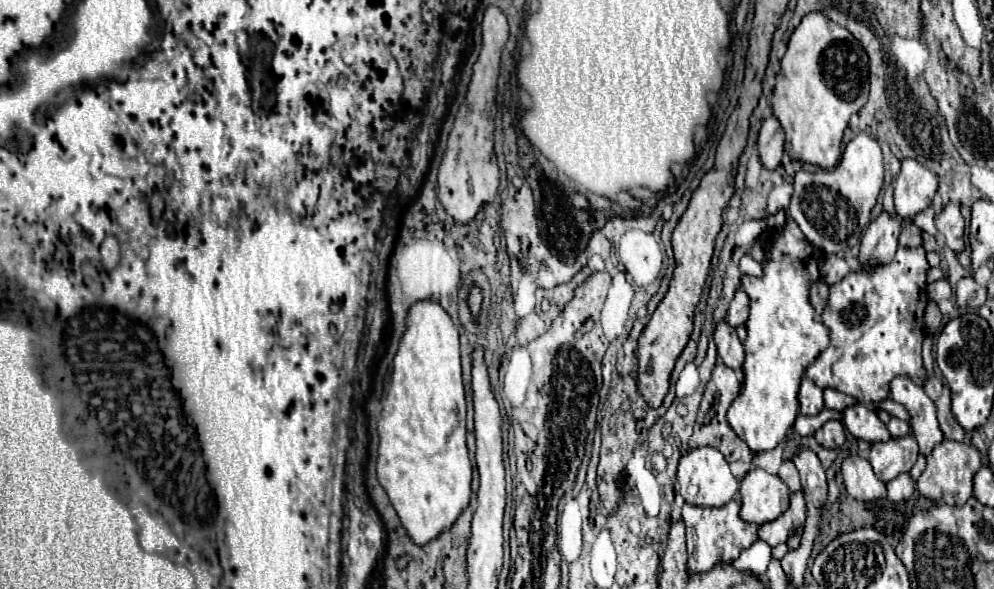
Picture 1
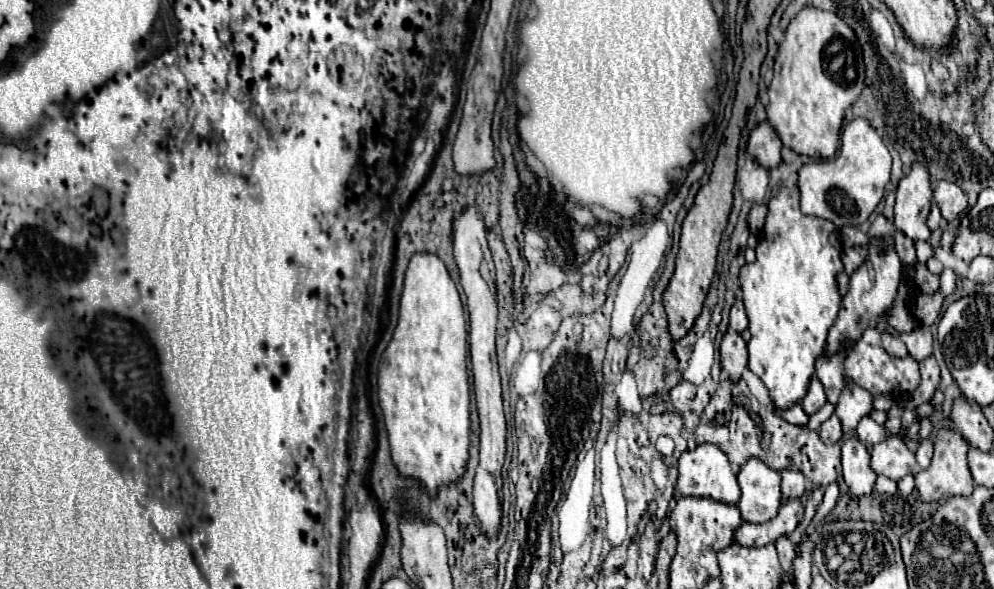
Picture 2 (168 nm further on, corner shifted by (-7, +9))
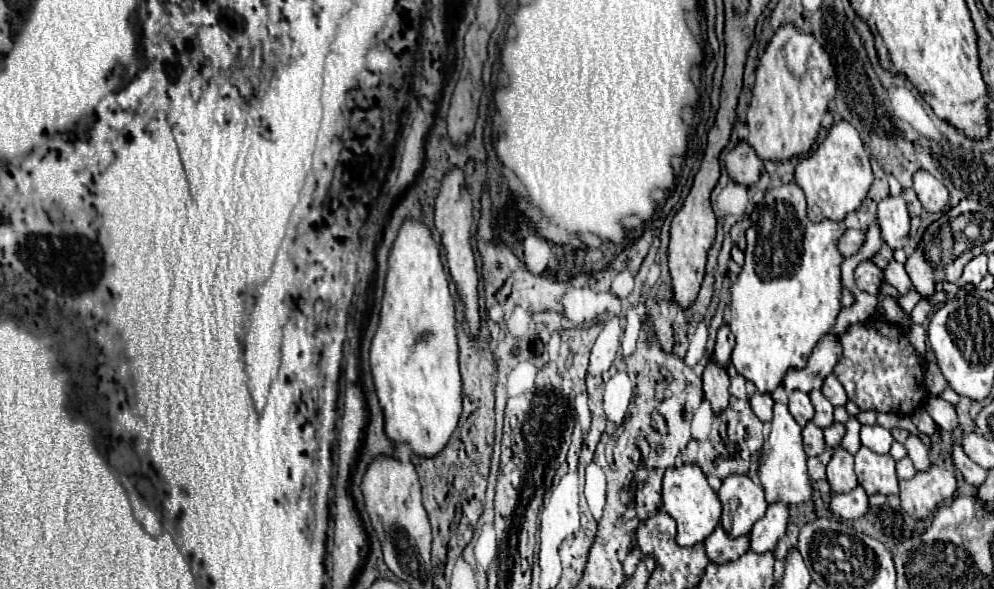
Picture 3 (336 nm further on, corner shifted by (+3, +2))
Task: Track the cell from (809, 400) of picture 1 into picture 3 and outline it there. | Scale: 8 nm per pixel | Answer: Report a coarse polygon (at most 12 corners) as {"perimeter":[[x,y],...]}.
{"perimeter":[[805,392],[789,394],[789,412],[799,426],[813,418],[813,404]]}

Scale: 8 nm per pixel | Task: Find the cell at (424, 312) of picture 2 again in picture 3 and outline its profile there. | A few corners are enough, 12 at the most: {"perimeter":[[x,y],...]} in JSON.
{"perimeter":[[405,218],[371,340],[385,432],[417,456],[461,416],[455,304]]}

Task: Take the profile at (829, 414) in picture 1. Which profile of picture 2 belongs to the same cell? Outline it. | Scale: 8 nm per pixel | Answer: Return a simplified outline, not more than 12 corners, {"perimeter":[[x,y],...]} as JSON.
{"perimeter":[[793,405],[787,413],[779,413],[793,425],[807,425],[809,415],[801,405]]}

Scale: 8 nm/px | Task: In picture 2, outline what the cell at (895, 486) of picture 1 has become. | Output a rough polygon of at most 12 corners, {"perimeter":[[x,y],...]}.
{"perimeter":[[877,477],[875,489],[879,493],[895,495],[899,491],[897,481]]}

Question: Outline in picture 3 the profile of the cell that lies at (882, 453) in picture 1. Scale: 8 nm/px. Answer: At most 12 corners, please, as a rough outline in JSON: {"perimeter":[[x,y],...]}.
{"perimeter":[[861,446],[855,474],[867,494],[899,494],[895,460]]}

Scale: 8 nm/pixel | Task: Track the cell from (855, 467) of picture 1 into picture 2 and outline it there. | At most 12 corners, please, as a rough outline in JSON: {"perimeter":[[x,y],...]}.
{"perimeter":[[857,437],[843,443],[843,479],[853,495],[871,495],[877,473]]}

